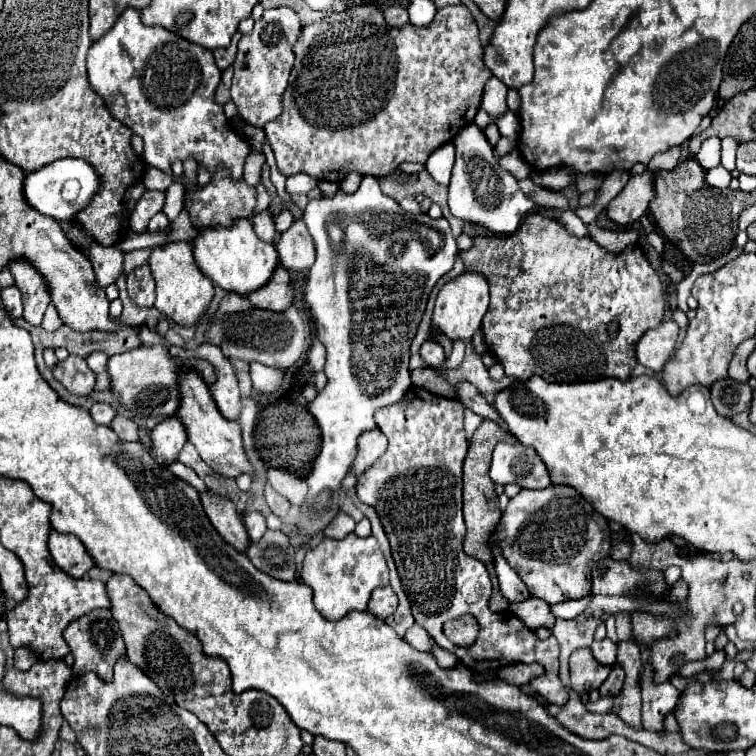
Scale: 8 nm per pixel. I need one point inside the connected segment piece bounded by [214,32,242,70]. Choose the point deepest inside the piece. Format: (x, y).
(224, 57)

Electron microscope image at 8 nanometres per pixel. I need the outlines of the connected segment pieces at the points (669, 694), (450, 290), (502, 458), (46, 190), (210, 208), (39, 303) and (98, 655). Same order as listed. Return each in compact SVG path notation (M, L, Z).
M652 672L642 674L642 726L664 734L664 716L676 708L679 700L678 690L670 683L655 684Z
M460 274L458 278L450 280L442 286L436 298L436 308L432 314L432 326L430 336L434 338L434 330L442 332L450 342L456 340L470 340L478 330L480 322L488 310L488 282L480 274Z
M496 444L490 464L490 478L496 484L518 484L520 488L546 488L550 474L534 448L516 444Z
M66 158L66 160L56 160L48 166L42 166L36 172L26 174L22 190L24 190L26 204L38 210L40 214L56 218L56 220L72 220L90 202L98 186L100 186L100 178L88 162L80 158L78 160Z
M218 166L214 172L214 178L206 186L196 186L192 192L184 194L184 210L188 212L198 232L206 228L216 228L216 226L228 228L242 218L250 218L254 206L256 206L256 188L248 186L244 178L234 182L226 166Z
M14 260L8 268L24 298L22 318L34 326L40 326L44 310L50 304L50 294L46 290L46 284L42 282L42 276L26 260Z
M98 608L92 610L90 614L84 614L76 620L72 620L66 630L64 630L64 640L70 646L70 652L74 654L76 662L74 662L74 672L82 674L82 672L96 672L102 680L110 680L112 678L112 668L116 664L116 660L126 652L124 650L124 638L120 634L118 622L112 618L110 610Z

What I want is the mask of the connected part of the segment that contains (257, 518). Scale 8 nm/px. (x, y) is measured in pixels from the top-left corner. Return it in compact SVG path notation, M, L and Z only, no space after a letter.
M250 512L242 516L244 526L248 530L248 536L252 542L258 542L258 538L262 538L262 534L266 532L266 518L260 512Z

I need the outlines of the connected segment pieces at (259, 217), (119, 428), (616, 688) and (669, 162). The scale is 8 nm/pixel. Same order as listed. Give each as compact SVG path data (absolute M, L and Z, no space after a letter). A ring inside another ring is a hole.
M262 210L262 212L254 214L254 216L252 216L252 224L254 224L256 234L258 234L262 240L272 242L276 230L274 230L274 218L272 218L270 210Z
M116 414L110 426L120 440L138 440L138 426L132 420L124 418L122 414Z
M614 666L612 672L610 672L610 676L606 678L606 682L600 686L600 694L602 694L602 696L616 696L616 694L620 694L620 690L622 690L622 680L624 680L622 668Z
M672 146L670 150L666 150L666 152L662 152L662 154L656 154L656 156L650 160L648 168L650 168L652 172L656 172L656 170L672 170L672 168L678 164L678 160L680 160L680 152L682 152L680 146Z

